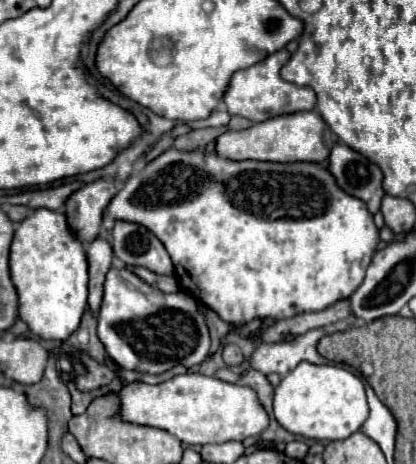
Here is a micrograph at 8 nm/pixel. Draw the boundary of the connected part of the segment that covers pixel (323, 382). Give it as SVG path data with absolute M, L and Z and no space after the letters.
M300 362L288 376L282 378L282 382L276 388L274 394L274 416L276 420L292 434L300 434L304 438L316 438L316 440L344 440L368 418L368 402L366 402L366 392L362 380L352 374L350 370L334 364L310 364L310 362Z

